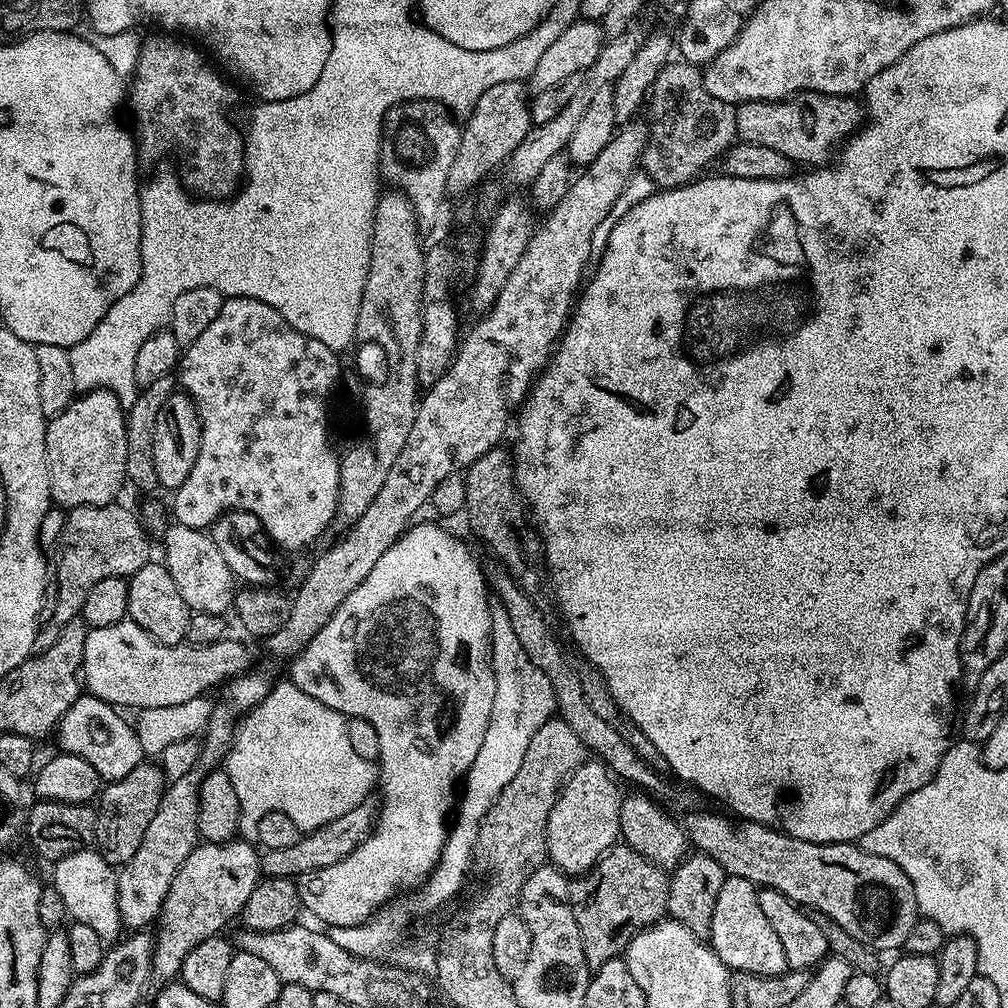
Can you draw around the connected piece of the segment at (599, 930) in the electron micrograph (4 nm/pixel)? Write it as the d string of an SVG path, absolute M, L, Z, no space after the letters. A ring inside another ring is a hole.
M617 842L589 872L569 883L566 899L574 910L574 922L578 922L589 969L601 968L606 962L617 959L637 932L665 919L669 879L665 869L642 858L630 845Z

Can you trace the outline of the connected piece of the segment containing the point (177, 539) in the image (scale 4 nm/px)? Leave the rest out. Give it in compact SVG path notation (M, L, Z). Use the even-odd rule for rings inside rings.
M173 523L164 536L164 565L192 612L224 616L233 607L238 581L211 535L203 529Z

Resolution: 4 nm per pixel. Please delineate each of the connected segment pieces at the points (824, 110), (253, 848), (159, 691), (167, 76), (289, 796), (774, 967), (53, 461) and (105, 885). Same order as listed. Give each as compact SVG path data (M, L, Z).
M798 92L786 100L751 100L735 105L735 110L736 134L743 143L758 143L778 150L797 165L804 164L800 166L827 165L837 149L866 120L866 108L859 99L827 96L825 92Z
M233 838L225 844L197 843L190 858L186 858L178 874L174 874L174 882L170 882L170 890L162 902L154 931L151 979L155 983L157 980L157 985L164 986L175 981L186 954L190 954L198 942L221 935L224 927L243 913L246 898L254 894L262 879L261 853L255 843L247 844L240 839Z
M125 618L114 626L89 628L84 647L82 684L91 695L121 709L157 708L158 706L182 706L194 698L204 696L207 688L219 689L225 682L241 676L253 667L252 652L240 640L225 638L213 644L163 644L158 642L142 626Z
M168 34L160 35L164 36L156 36L153 40L145 39L141 43L140 57L132 71L130 87L126 92L126 104L127 107L128 104L132 107L132 120L136 123L136 155L141 161L160 160L163 156L176 152L181 164L178 175L189 192L200 198L231 197L245 175L244 137L241 129L236 129L228 117L232 112L232 92L228 89L227 82L191 48L191 43Z
M280 682L273 683L272 689L268 691L261 704L244 713L236 729L236 737L232 739L232 749L228 751L226 757L226 771L230 782L234 782L234 791L238 794L241 821L255 822L262 818L262 814L281 812L286 814L286 818L290 818L290 822L294 822L294 826L300 828L301 833L307 834L315 828L321 828L323 824L329 824L334 818L342 818L346 814L346 810L354 810L354 806L358 806L366 797L373 795L378 784L377 765L373 761L360 757L351 748L350 738L346 735L347 725L348 720L338 710L310 698L310 694L298 690L298 686L294 686L290 682L284 682L284 684L280 684Z
M725 875L722 890L718 890L718 902L714 902L710 946L729 970L759 976L778 976L789 971L782 942L774 934L774 926L770 926L766 914L762 914L762 906L758 906L757 885L746 882L746 878Z
M95 388L92 392L77 395L76 399L66 406L57 416L48 420L46 430L46 458L50 474L50 490L53 505L65 510L78 506L106 506L117 499L128 480L126 458L128 443L126 442L126 409L120 405L118 398L110 390Z
M91 847L83 848L74 854L66 854L55 861L53 868L56 869L52 872L50 884L58 890L58 894L62 894L62 902L66 902L69 917L75 923L93 928L104 941L115 941L121 935L119 932L122 932L118 908L117 869L108 864L99 851Z

